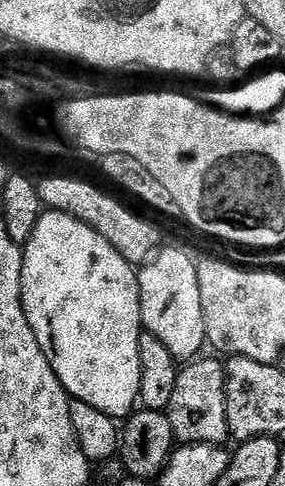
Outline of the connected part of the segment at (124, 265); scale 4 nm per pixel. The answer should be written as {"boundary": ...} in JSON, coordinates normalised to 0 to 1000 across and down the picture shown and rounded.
{"boundary":[[[204,436],[147,438],[109,494],[81,508],[81,529],[74,623],[193,774],[246,821],[298,825],[400,864],[449,862],[488,827],[488,700],[502,685],[495,595],[470,541],[393,512],[305,461]]]}

